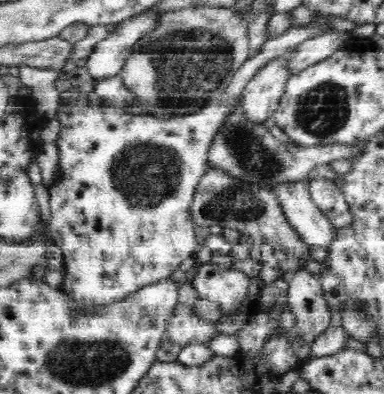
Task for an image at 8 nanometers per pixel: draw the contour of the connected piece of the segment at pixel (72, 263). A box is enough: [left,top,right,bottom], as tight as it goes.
[48,16,328,304]

